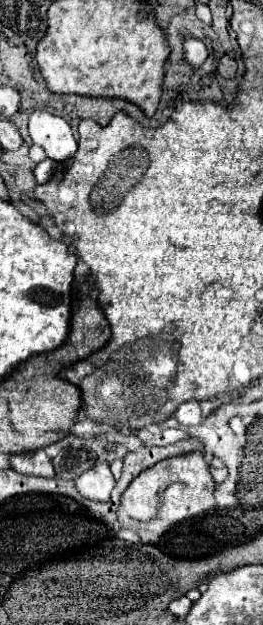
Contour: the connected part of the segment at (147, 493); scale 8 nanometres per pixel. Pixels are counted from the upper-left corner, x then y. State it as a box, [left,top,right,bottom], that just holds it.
[117,451,215,543]

